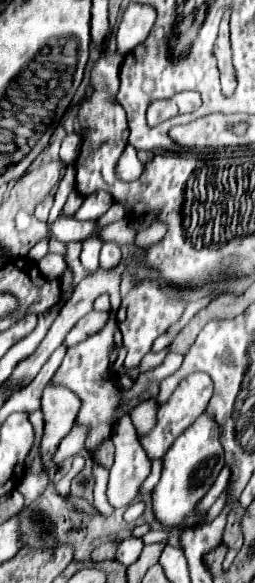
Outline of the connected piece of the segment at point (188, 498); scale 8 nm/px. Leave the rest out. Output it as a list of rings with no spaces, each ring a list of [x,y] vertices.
[[[202,412],[174,442],[174,446],[164,456],[164,470],[158,486],[152,492],[152,504],[156,520],[164,526],[178,526],[184,516],[204,498],[204,494],[214,484],[216,476],[224,466],[224,450],[220,444],[220,430],[216,420]]]

